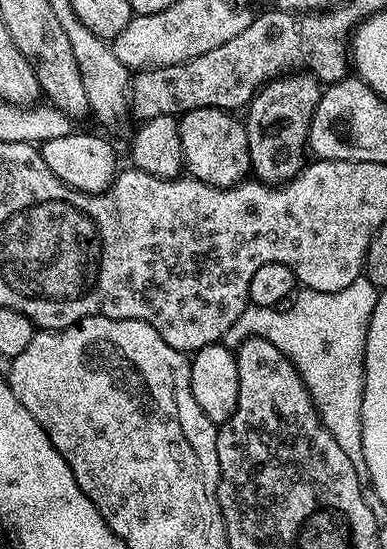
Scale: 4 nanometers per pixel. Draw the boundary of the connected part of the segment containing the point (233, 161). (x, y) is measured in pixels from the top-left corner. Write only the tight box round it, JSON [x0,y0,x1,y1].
[179,106,251,186]

